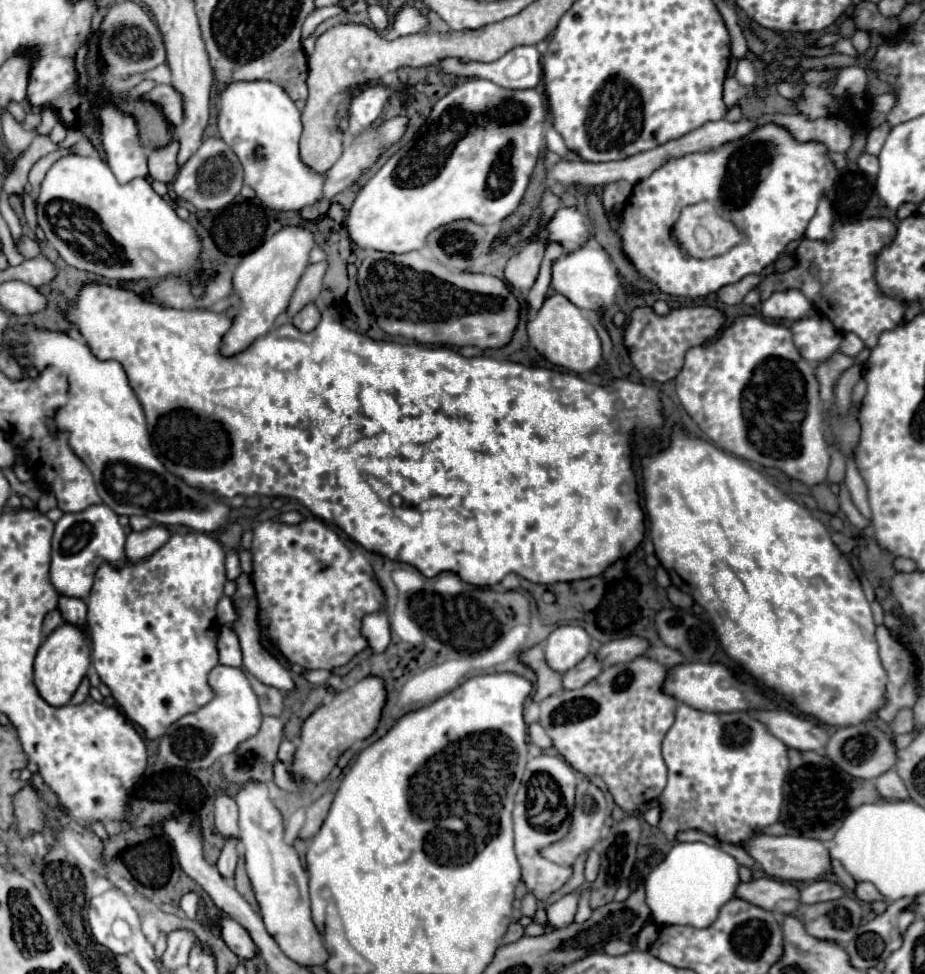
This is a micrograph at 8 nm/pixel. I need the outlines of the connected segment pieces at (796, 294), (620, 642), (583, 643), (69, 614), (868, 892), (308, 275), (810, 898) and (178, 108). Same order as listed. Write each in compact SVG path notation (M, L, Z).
M798 289L774 291L766 301L762 301L762 315L770 319L802 319L812 315L810 301Z
M630 635L630 637L616 639L616 641L610 641L610 643L602 645L596 653L602 659L604 667L610 667L610 665L616 665L616 663L634 661L636 657L646 655L648 647L650 647L650 643L646 639Z
M578 625L556 627L546 639L546 661L552 669L566 673L590 653L592 637Z
M62 595L58 609L60 609L64 621L74 623L74 625L78 625L78 627L84 627L84 625L86 625L86 603L84 603L82 599Z
M862 881L856 883L856 897L862 901L868 901L868 903L872 903L876 899L884 899L872 883L862 883Z
M320 261L320 263L312 263L308 265L308 269L304 271L294 295L292 295L292 301L288 305L288 313L290 317L296 315L306 303L314 301L318 295L320 295L320 289L322 289L322 279L324 279L324 273L328 271L328 263L326 261Z
M814 881L810 885L806 885L802 891L800 891L800 901L806 903L806 905L812 905L812 903L822 903L822 901L834 901L834 899L840 899L844 897L844 889L834 883L834 881Z
M156 85L150 93L144 95L144 99L162 105L164 117L174 127L178 127L182 123L182 119L184 119L184 99L172 85Z

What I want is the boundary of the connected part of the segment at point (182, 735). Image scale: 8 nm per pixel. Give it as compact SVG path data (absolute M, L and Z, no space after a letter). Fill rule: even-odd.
M216 665L208 677L210 687L214 689L214 699L200 707L196 713L184 715L178 719L168 735L160 739L160 757L174 767L180 769L206 769L218 757L232 753L242 741L256 735L262 723L262 713L258 705L258 697L244 673L242 667Z

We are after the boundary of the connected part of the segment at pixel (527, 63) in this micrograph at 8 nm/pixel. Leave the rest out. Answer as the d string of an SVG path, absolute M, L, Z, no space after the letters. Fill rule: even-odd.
M532 45L514 47L492 63L460 63L458 59L444 59L438 65L454 75L490 79L506 89L530 89L542 81L540 53Z

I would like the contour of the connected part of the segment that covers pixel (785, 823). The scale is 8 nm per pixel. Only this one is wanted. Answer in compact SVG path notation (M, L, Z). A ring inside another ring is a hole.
M790 749L790 771L784 783L784 795L786 795L786 803L780 821L766 827L764 833L798 835L820 841L830 841L840 829L844 815L850 813L854 807L862 803L884 801L880 793L876 793L874 781L864 781L860 777L852 777L844 771L838 771L836 765L832 765L824 755L818 755L814 751L800 753L794 749ZM838 809L840 809L840 821L838 821Z

